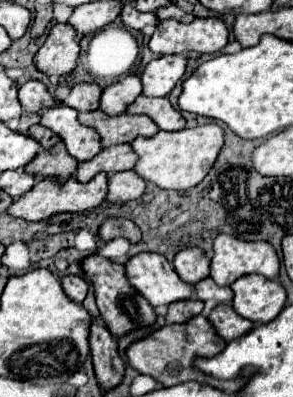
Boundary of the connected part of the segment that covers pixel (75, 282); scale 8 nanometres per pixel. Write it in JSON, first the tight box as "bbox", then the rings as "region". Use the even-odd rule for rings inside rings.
{"bbox":[62,275,88,303],"region":[[[66,275],[62,277],[62,289],[64,293],[74,301],[74,303],[82,303],[86,293],[88,293],[88,285],[82,277],[74,277],[74,275]]]}

